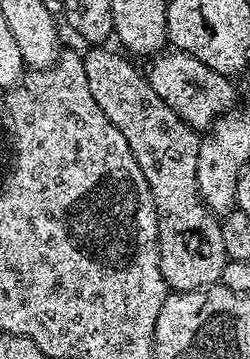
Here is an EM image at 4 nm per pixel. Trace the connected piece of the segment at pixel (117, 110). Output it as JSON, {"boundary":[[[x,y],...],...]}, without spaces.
{"boundary":[[[95,46],[91,53],[83,56],[85,66],[85,78],[89,78],[89,90],[97,106],[125,134],[125,142],[129,142],[129,150],[133,150],[133,158],[137,158],[137,166],[141,166],[141,174],[145,174],[147,189],[151,192],[153,206],[157,214],[157,226],[159,227],[159,265],[161,274],[165,278],[168,289],[177,292],[189,290],[201,290],[210,288],[212,284],[220,283],[223,279],[223,271],[227,265],[227,251],[225,242],[221,238],[221,220],[216,213],[207,209],[207,203],[201,198],[197,186],[197,154],[201,136],[196,129],[190,128],[165,101],[151,88],[146,75],[138,72],[126,55],[118,56],[110,52],[110,47]]]}

